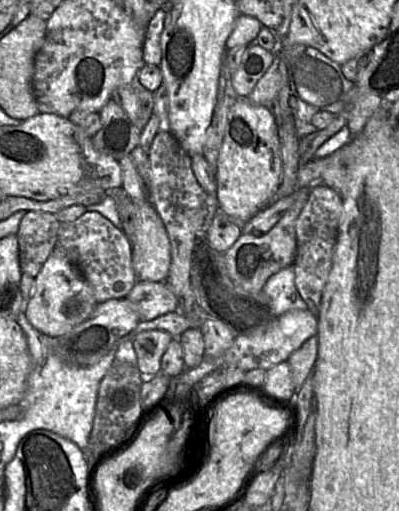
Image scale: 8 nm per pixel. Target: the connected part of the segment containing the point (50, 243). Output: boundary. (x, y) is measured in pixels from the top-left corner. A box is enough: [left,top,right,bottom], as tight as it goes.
[16,211,61,277]

